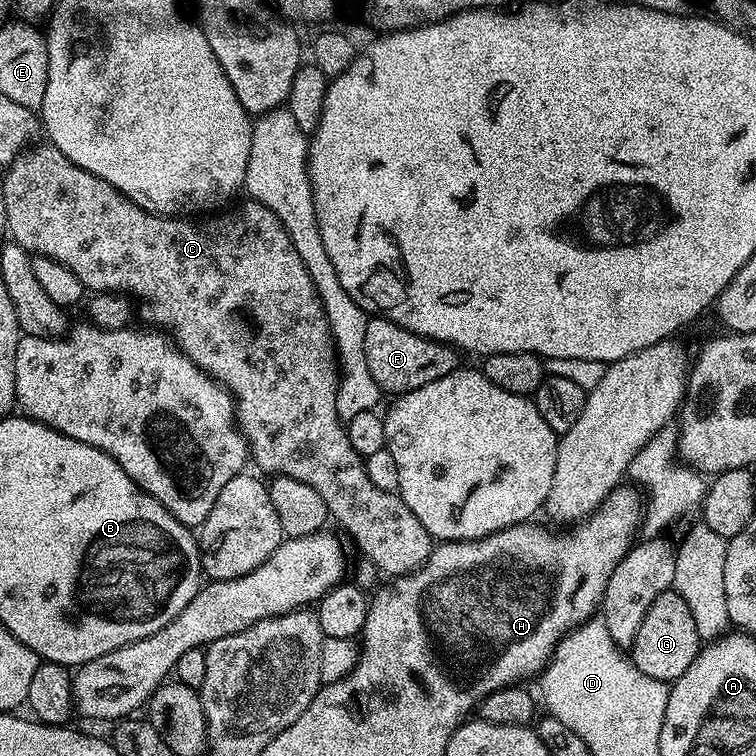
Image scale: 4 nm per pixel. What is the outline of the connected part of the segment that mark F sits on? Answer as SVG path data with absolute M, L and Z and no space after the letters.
M373 315L369 319L364 349L366 366L370 374L374 374L374 382L378 382L385 393L392 392L391 394L418 390L418 386L426 386L426 382L446 378L446 374L462 364L461 353L453 345L419 336L384 316Z

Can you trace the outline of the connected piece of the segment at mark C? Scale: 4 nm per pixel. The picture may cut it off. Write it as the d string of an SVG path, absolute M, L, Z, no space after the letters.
M45 146L45 148L32 151L18 156L13 164L7 167L5 172L8 173L4 176L2 198L6 202L7 235L15 244L25 248L29 254L50 256L62 262L64 266L70 266L74 270L74 274L78 274L85 289L127 290L135 297L141 296L148 303L149 314L158 323L165 324L165 326L160 326L165 329L172 328L176 334L176 336L174 335L175 341L189 358L205 372L222 381L232 393L237 406L238 423L248 438L251 459L261 468L261 470L259 469L261 473L290 476L306 482L308 486L314 486L314 490L318 490L318 494L322 494L322 502L326 502L329 517L333 521L337 520L352 535L357 546L364 551L363 557L373 563L383 575L385 572L388 578L399 578L408 575L409 572L419 571L431 558L434 537L426 530L426 526L422 526L422 522L418 522L418 518L414 518L414 510L410 510L410 506L406 506L406 502L399 494L378 490L378 486L374 486L374 482L370 482L370 474L366 474L366 466L364 465L365 457L360 456L358 450L354 450L354 446L350 446L348 429L338 418L338 410L336 409L338 378L337 375L334 376L332 368L334 356L331 348L334 341L332 332L328 329L328 319L316 293L312 275L306 270L302 258L298 258L298 250L294 250L294 242L290 242L290 234L286 234L278 217L266 206L255 202L240 204L233 212L221 211L219 214L205 219L208 220L205 224L195 224L192 221L195 219L192 218L157 216L155 212L147 212L145 208L138 206L133 200L123 196L117 188L110 186L110 182L82 170L82 166L78 166L74 162L70 162L70 158L66 158L66 154L62 154L62 150Z

